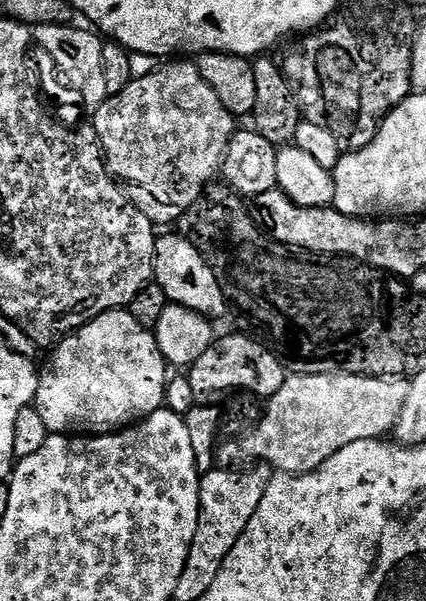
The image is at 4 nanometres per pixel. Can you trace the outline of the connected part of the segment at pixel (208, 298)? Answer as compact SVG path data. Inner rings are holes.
M175 234L156 237L154 281L162 288L168 303L184 306L186 310L202 314L208 320L216 320L229 310L227 297L217 284L217 276L213 276L213 268L209 268L195 243Z

